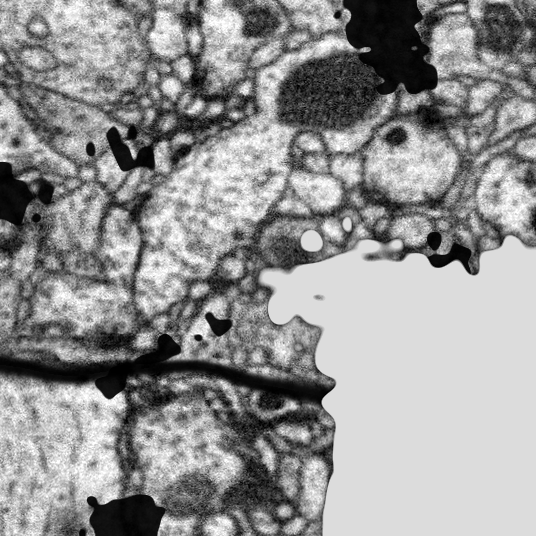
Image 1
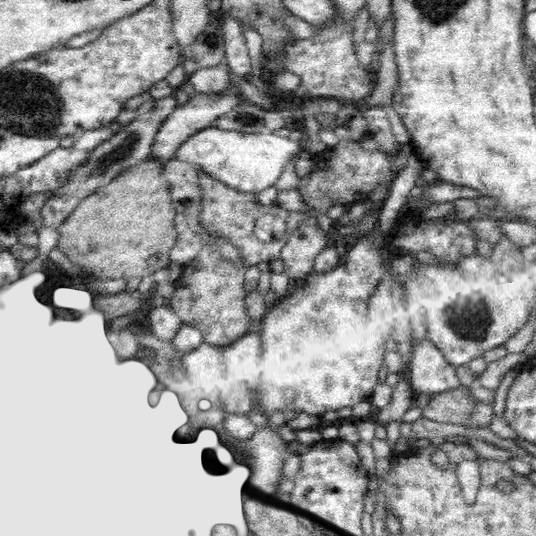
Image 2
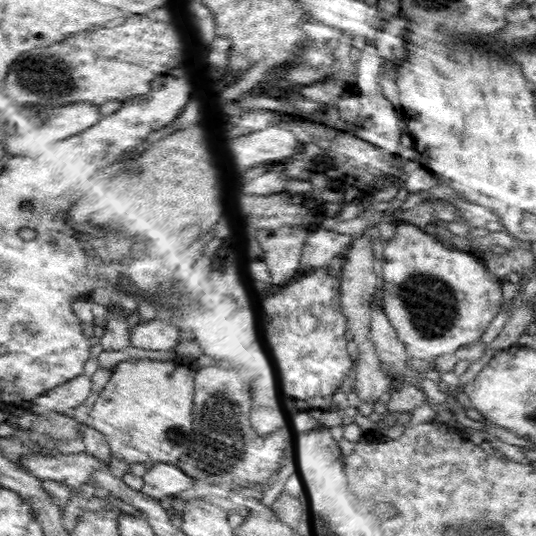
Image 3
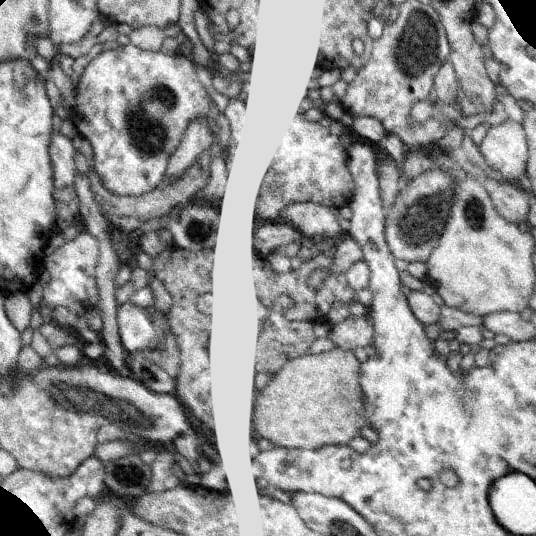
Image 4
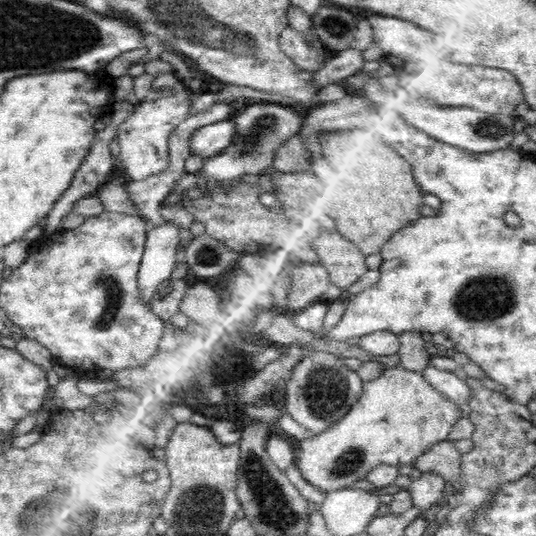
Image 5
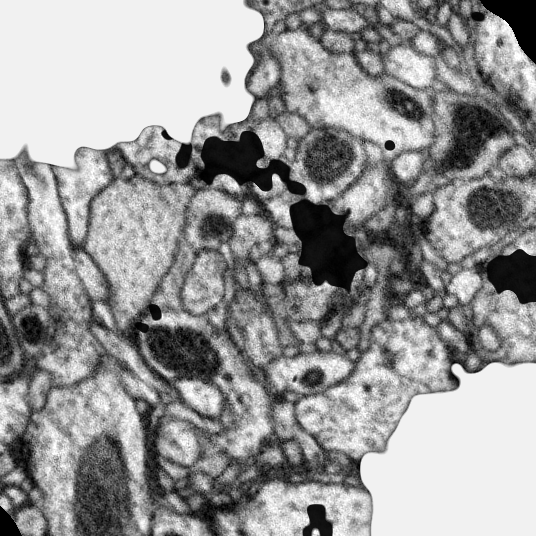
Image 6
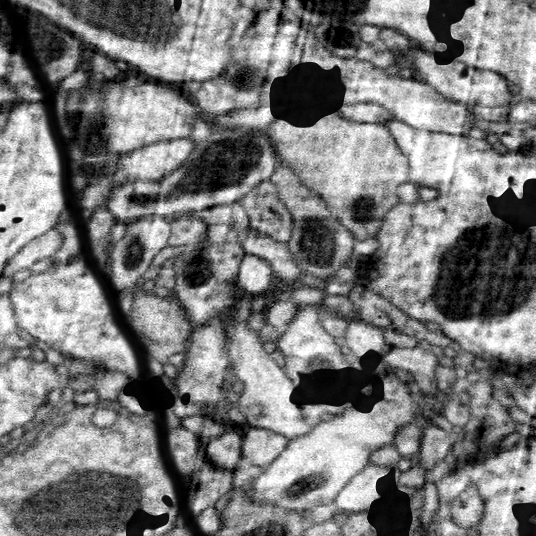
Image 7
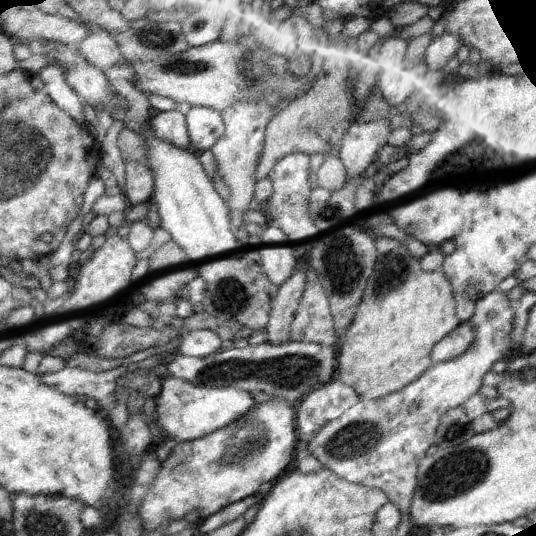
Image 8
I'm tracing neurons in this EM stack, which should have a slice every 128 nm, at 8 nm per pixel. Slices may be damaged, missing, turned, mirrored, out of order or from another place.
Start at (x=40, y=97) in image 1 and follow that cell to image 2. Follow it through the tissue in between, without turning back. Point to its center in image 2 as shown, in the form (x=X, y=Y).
(x=455, y=407)

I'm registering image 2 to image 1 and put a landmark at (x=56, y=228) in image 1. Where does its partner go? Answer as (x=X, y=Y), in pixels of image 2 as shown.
(x=486, y=308)

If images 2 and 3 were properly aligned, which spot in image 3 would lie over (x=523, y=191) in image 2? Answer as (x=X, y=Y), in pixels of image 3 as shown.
(x=517, y=184)

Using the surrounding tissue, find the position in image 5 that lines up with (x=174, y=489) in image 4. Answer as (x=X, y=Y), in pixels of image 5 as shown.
(x=370, y=47)

